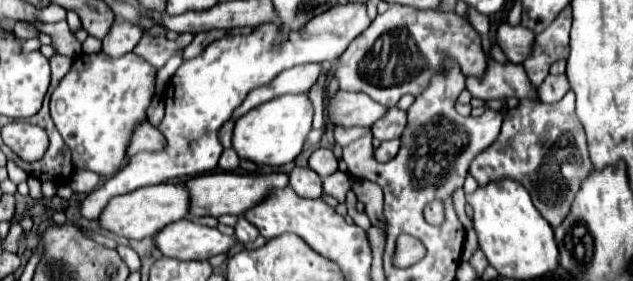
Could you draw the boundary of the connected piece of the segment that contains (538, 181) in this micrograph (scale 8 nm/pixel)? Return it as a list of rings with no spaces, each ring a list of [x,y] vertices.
[[[572,90],[550,105],[520,100],[516,110],[508,110],[498,140],[478,154],[470,166],[470,176],[478,182],[478,186],[486,186],[486,182],[498,182],[498,178],[520,182],[530,192],[532,202],[542,218],[552,228],[562,224],[562,218],[566,218],[570,212],[570,202],[574,202],[578,186],[582,186],[582,178],[586,178],[586,174],[592,170],[586,134],[576,118],[575,101]]]

